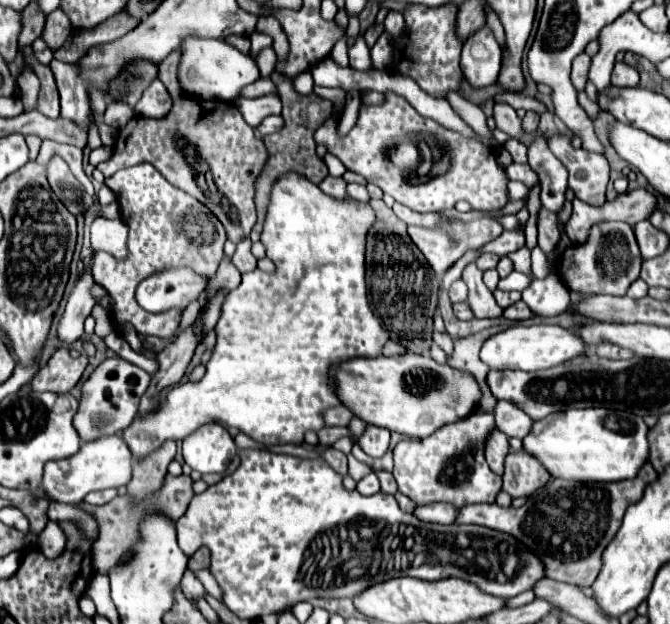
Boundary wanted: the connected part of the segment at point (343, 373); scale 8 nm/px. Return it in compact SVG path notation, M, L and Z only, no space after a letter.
M401 354L401 356L377 356L377 358L355 358L345 362L343 366L335 368L335 382L339 384L339 398L341 402L355 412L357 418L365 420L367 424L387 428L391 432L405 434L409 438L427 438L435 430L459 422L471 416L481 398L479 384L471 374L463 374L463 370L453 370L449 364L439 364L427 354Z

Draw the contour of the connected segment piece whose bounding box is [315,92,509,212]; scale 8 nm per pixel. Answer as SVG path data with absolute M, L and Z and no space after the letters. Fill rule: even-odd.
M391 92L389 98L379 106L361 106L357 126L353 126L345 138L335 136L335 120L331 118L315 132L315 140L325 142L327 150L335 154L347 170L361 174L367 182L373 182L385 194L391 194L395 202L409 206L415 212L449 210L459 200L469 202L475 210L499 210L509 202L509 178L505 168L499 166L491 148L475 142L475 138L463 138L461 134L439 126L439 122L431 118L419 116L419 112L395 92ZM415 134L439 138L437 142L443 148L451 148L453 164L445 174L433 174L431 168L417 172L423 164L423 158L411 140Z

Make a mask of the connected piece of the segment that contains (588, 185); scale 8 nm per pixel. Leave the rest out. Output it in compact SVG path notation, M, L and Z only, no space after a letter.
M567 134L549 136L549 150L569 170L569 188L587 204L603 206L609 182L609 162L603 154L591 154L583 148L573 148Z

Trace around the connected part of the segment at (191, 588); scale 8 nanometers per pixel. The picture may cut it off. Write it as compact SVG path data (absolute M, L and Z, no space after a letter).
M189 568L185 570L185 574L183 574L183 578L181 578L181 590L183 590L183 594L185 594L191 602L195 602L195 598L207 596L203 584L193 576L193 572L191 572Z

